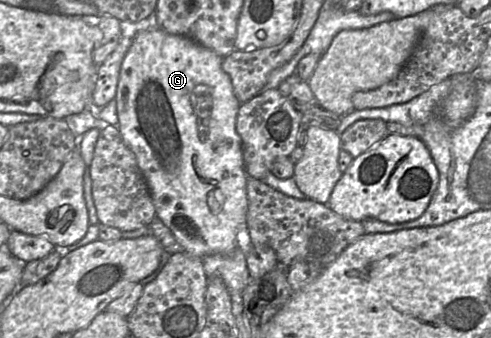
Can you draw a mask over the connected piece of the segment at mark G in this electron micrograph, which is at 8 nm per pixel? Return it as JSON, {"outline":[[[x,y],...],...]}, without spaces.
{"outline":[[[154,25],[140,29],[129,48],[121,66],[116,102],[118,129],[126,146],[134,153],[138,166],[147,183],[156,216],[171,230],[182,251],[204,258],[210,255],[226,254],[238,247],[237,233],[247,224],[247,173],[244,166],[242,140],[236,131],[236,120],[241,103],[234,94],[229,75],[222,68],[223,58],[214,51],[183,36],[172,35]]]}

